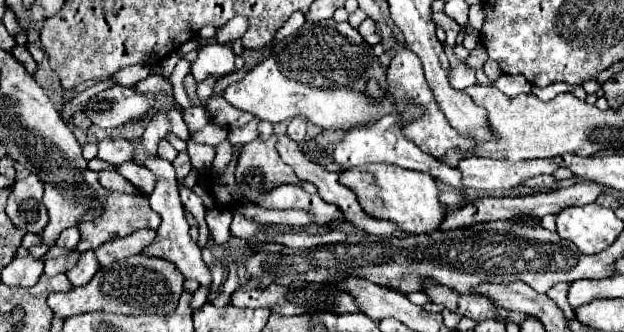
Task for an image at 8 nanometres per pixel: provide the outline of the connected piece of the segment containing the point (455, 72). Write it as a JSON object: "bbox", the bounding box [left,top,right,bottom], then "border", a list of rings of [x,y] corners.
{"bbox":[444,46,476,90],"border":[[[444,46],[444,50],[446,50],[446,56],[450,60],[450,82],[452,82],[452,86],[458,88],[458,90],[466,90],[468,86],[474,86],[476,84],[474,70],[468,68],[464,62],[456,60],[450,46]]]}

